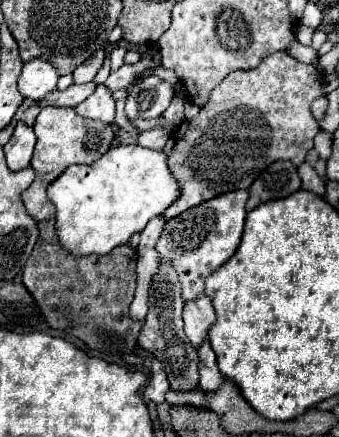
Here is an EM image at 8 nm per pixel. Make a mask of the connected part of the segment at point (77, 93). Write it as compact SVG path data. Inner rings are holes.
M72 83L68 89L64 89L64 91L58 91L58 89L56 89L56 91L52 91L50 95L46 95L46 97L42 97L42 99L38 99L38 101L26 99L24 107L28 107L28 125L34 125L38 113L40 113L44 107L48 107L48 105L52 105L52 107L76 107L78 103L82 103L82 101L90 95L90 91L94 91L94 87L96 87L96 83L86 83L86 85L74 85L74 83ZM32 107L34 107L34 121L30 119L30 117L32 117L32 115L30 115Z

